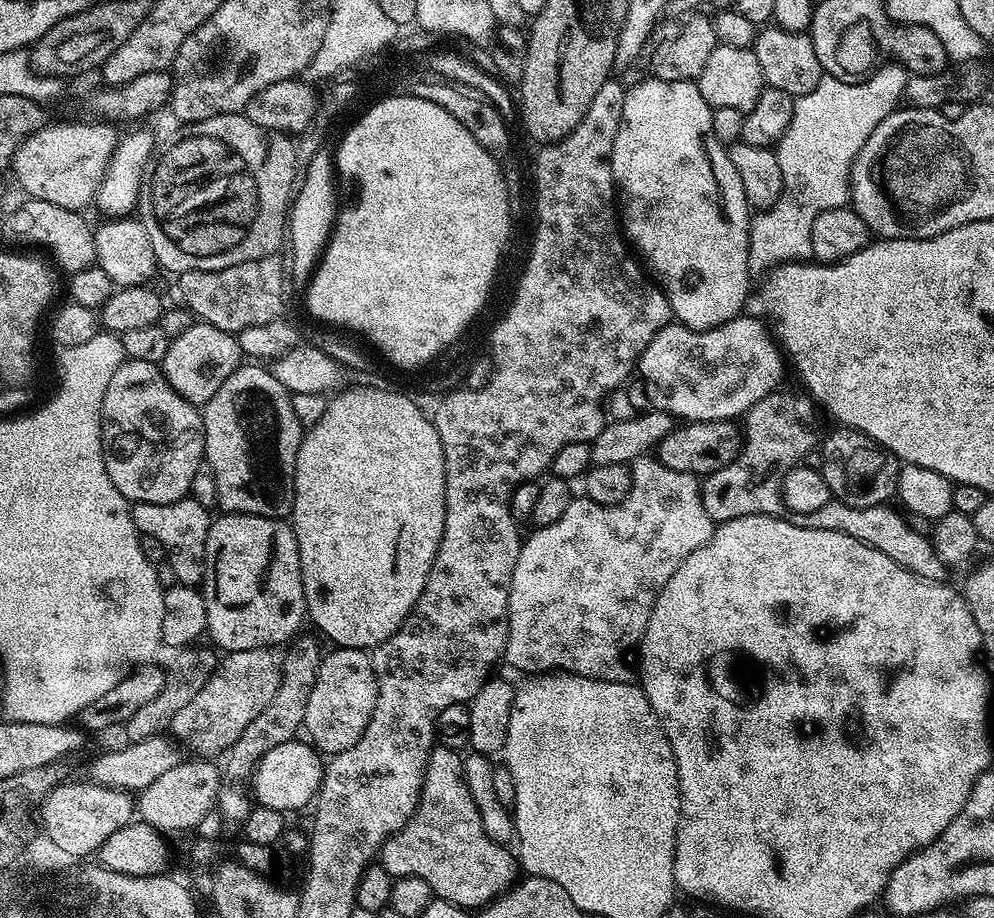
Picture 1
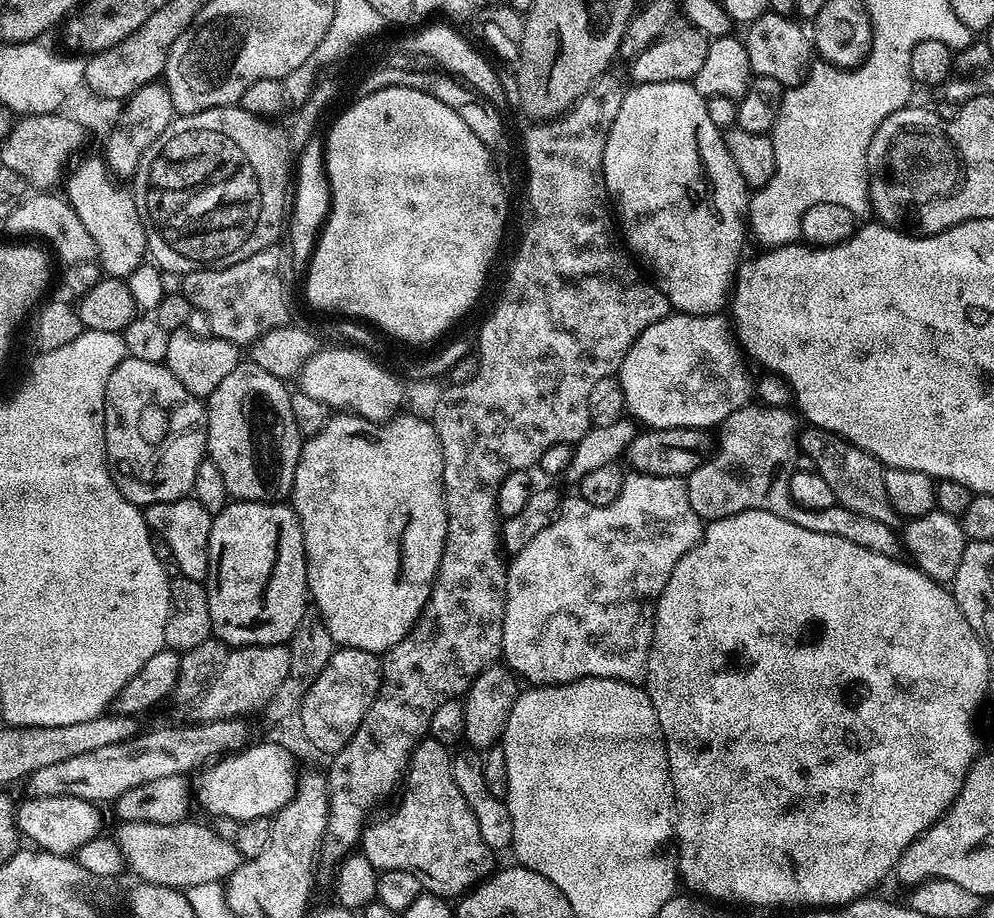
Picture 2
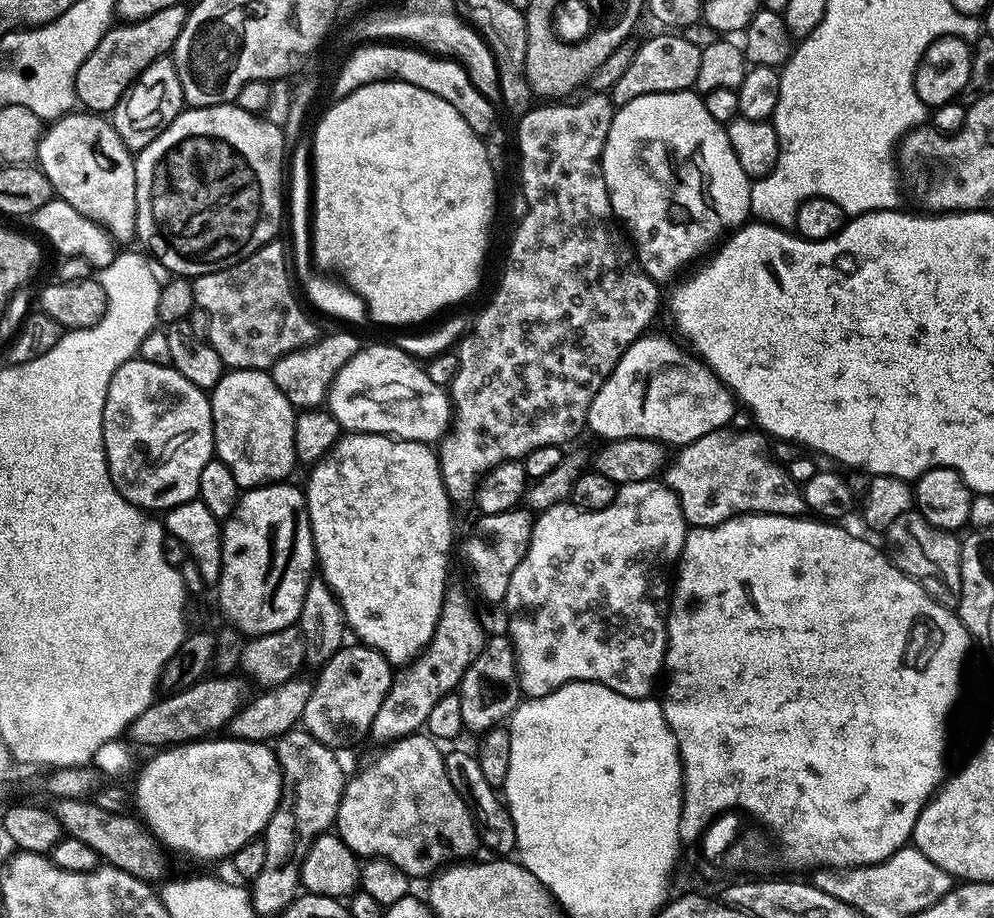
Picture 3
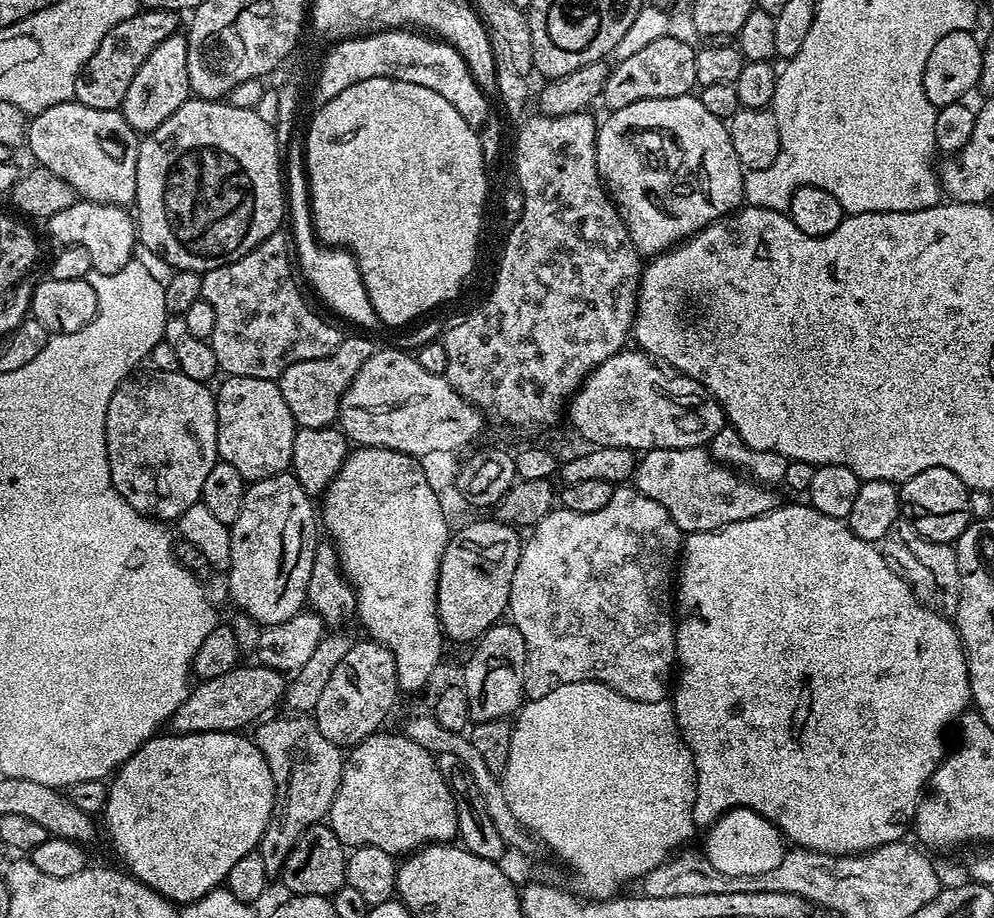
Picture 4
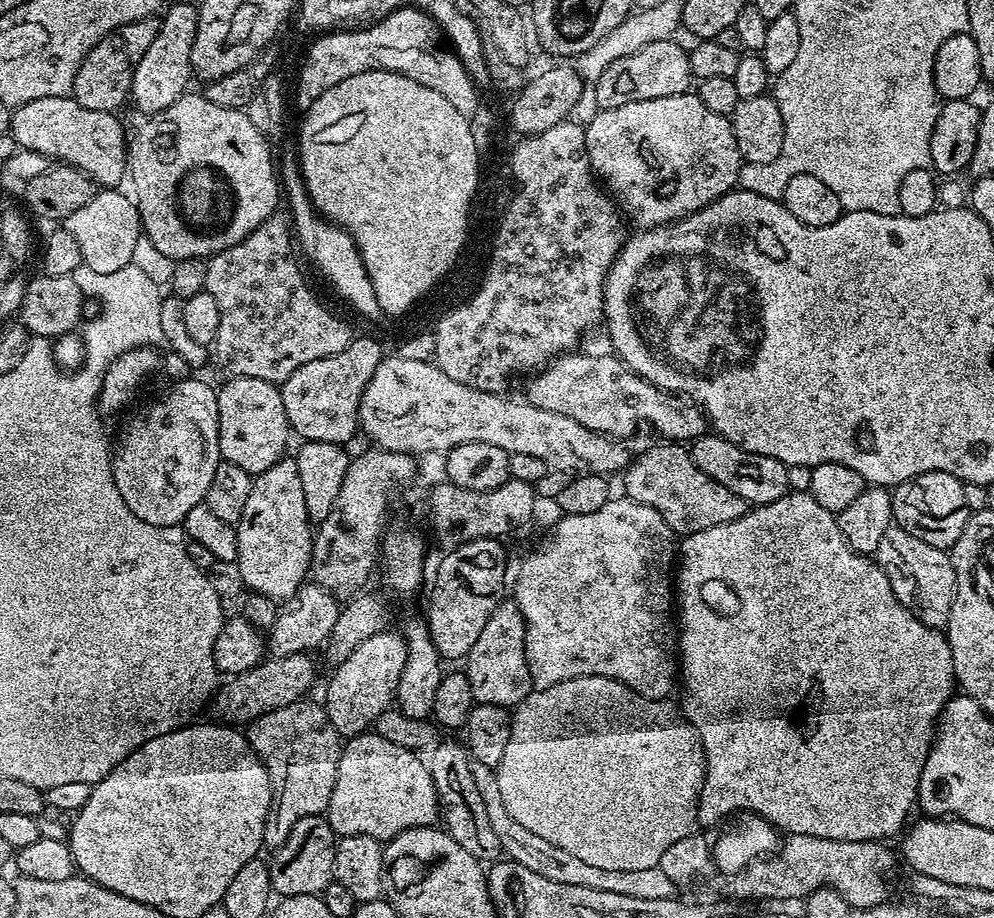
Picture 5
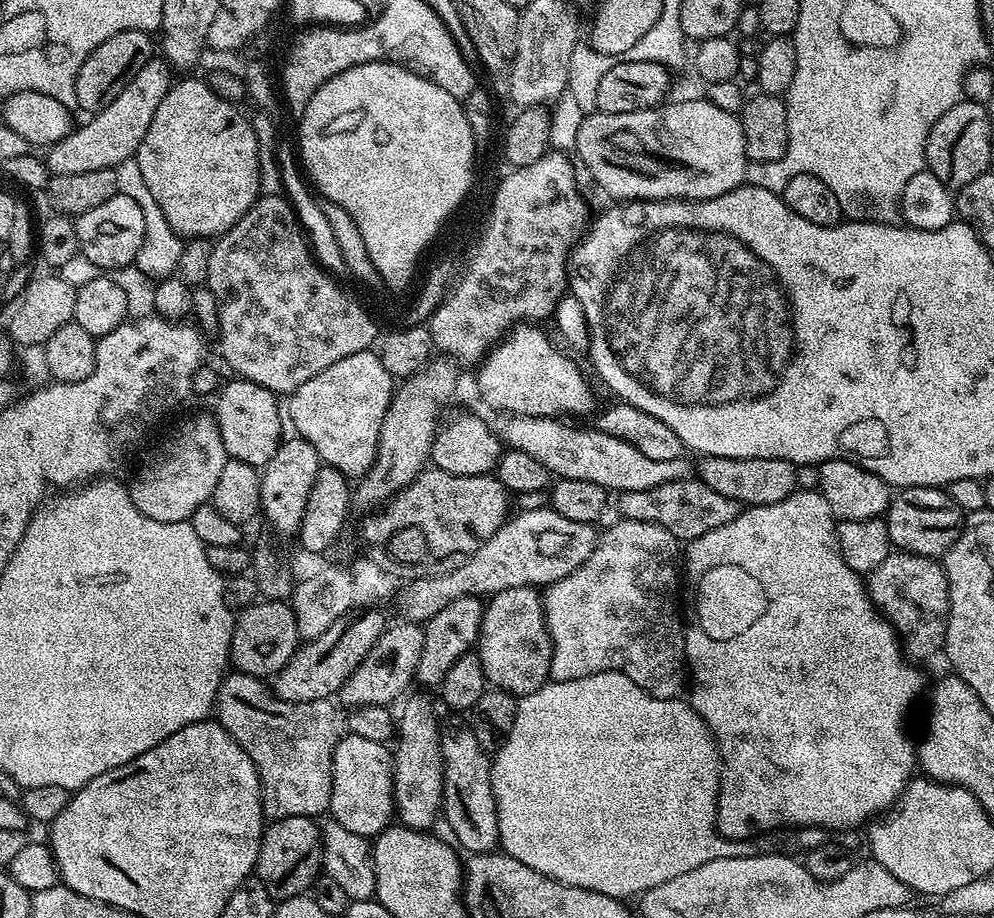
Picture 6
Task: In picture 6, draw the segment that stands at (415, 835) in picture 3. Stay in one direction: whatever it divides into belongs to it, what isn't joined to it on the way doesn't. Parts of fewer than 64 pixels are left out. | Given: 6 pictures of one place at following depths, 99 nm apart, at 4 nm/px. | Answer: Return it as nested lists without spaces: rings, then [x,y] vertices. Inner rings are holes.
[[[341,735],[332,759],[332,793],[328,803],[331,819],[342,822],[346,830],[375,838],[394,820],[392,765],[388,744],[370,742],[370,738]]]

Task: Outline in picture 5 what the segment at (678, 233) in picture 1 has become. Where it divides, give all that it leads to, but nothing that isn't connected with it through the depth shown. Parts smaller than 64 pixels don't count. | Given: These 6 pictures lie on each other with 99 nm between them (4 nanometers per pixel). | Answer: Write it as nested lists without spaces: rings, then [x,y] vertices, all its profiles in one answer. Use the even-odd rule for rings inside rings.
[[[683,92],[670,98],[654,98],[653,100],[635,100],[629,104],[623,104],[617,108],[606,108],[601,110],[592,122],[587,124],[584,133],[586,134],[586,150],[592,163],[592,171],[597,177],[604,176],[603,183],[607,191],[618,201],[619,207],[626,213],[627,219],[640,224],[641,229],[659,228],[665,224],[675,224],[678,220],[683,220],[685,216],[690,216],[694,212],[700,212],[708,204],[713,204],[715,200],[725,196],[727,192],[733,191],[737,187],[740,179],[741,158],[738,146],[734,142],[732,133],[732,121],[727,116],[714,114],[714,110],[706,110],[702,102],[694,94]]]

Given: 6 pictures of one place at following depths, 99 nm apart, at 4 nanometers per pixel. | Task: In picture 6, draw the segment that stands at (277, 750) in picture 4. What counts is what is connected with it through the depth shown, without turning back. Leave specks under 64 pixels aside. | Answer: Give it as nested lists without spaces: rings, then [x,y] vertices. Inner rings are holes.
[[[229,671],[220,684],[214,705],[215,719],[250,754],[260,775],[260,794],[264,801],[264,815],[269,821],[282,818],[311,816],[320,818],[329,811],[332,793],[332,759],[336,743],[342,735],[342,716],[336,713],[332,700],[318,702],[286,702],[266,690],[261,677],[247,676],[245,672]]]

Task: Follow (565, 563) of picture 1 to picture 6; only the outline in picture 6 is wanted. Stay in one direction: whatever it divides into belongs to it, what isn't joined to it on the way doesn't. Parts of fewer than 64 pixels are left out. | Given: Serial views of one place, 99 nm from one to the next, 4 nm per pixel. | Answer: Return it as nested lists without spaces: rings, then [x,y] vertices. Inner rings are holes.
[[[623,518],[617,519],[617,521],[617,524],[610,525],[605,532],[602,532],[590,558],[586,558],[586,562],[582,566],[578,566],[578,570],[574,570],[566,578],[547,585],[543,589],[544,620],[548,623],[548,633],[552,639],[550,676],[552,680],[573,680],[574,678],[586,678],[595,672],[621,672],[626,674],[626,678],[630,678],[630,682],[638,682],[638,686],[642,686],[642,690],[646,690],[654,698],[675,700],[683,693],[680,691],[683,688],[685,691],[686,688],[686,657],[684,655],[686,624],[683,619],[680,621],[680,600],[676,597],[680,592],[680,584],[682,588],[682,564],[681,561],[680,564],[676,561],[679,556],[681,559],[682,544],[674,534],[670,534],[670,530],[666,530],[654,522],[625,520]]]

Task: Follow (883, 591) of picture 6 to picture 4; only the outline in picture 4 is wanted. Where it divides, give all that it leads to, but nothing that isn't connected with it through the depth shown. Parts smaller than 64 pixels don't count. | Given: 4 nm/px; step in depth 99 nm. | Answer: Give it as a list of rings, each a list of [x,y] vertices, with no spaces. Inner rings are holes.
[[[896,520],[882,541],[884,561],[903,578],[916,595],[917,600],[934,612],[955,613],[960,601],[960,575],[958,558],[952,544],[939,544],[927,540],[908,520]]]

